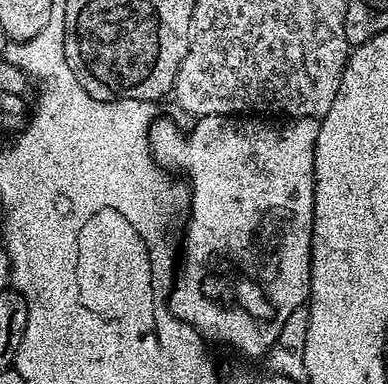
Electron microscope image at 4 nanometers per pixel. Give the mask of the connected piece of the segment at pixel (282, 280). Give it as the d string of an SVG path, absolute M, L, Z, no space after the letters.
M204 115L194 120L195 128L186 135L171 119L156 118L151 125L149 141L151 155L168 172L180 171L189 181L190 206L187 219L187 244L181 247L181 266L173 280L169 296L171 312L195 328L204 340L212 344L224 343L243 355L263 355L279 342L279 334L289 321L289 313L304 306L311 297L311 234L313 233L313 201L315 200L315 150L317 149L318 119L287 119L272 121L267 117L240 117L238 115Z

